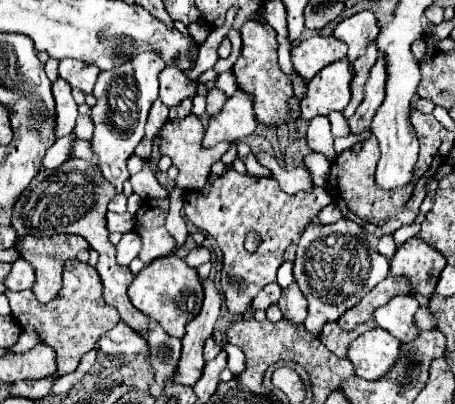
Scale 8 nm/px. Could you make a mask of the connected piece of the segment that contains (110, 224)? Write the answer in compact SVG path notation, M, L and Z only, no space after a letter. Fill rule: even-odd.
M107 213L107 229L117 231L117 233L127 233L135 227L135 217L129 213Z

